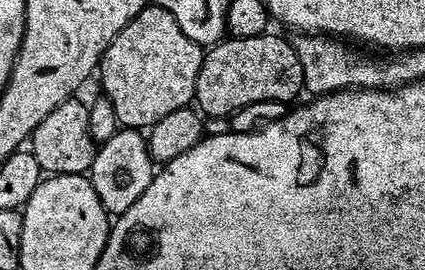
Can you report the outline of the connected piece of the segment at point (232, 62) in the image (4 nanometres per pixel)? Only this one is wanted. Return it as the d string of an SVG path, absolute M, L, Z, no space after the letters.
M268 32L248 38L228 37L210 47L204 53L201 72L197 72L193 102L208 119L226 119L241 108L261 100L294 103L294 98L302 90L303 69L294 45L278 38L274 32Z

